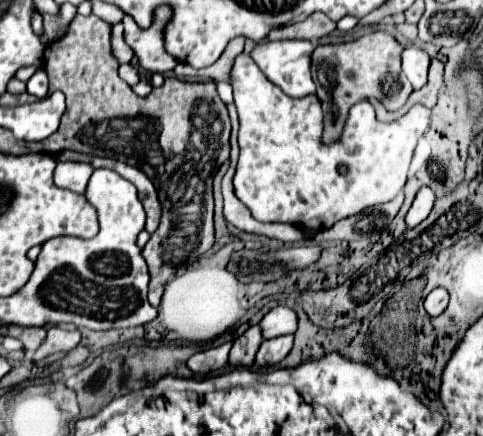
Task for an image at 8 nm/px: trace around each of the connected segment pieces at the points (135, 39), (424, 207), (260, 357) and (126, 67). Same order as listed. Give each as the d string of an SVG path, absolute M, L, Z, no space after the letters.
M166 5L158 7L154 25L148 29L140 29L130 15L122 19L124 41L132 47L140 65L150 73L168 73L178 63L172 55L164 51L164 43L162 43L162 29L164 29L164 23L168 23L170 13L172 13L170 7Z
M424 185L418 193L416 193L416 199L414 199L414 203L412 203L412 207L410 207L410 211L408 211L408 215L406 215L406 225L408 225L408 229L412 229L412 227L416 227L420 221L424 221L426 217L428 217L428 213L432 211L432 207L434 207L434 191L428 187L428 185Z
M278 335L274 339L266 339L256 355L258 365L276 365L280 363L292 349L294 335Z
M121 64L119 66L119 76L128 83L128 85L134 85L140 81L140 76L138 70L131 64Z

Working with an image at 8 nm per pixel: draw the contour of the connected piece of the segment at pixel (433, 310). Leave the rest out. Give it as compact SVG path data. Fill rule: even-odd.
M436 287L434 291L428 293L428 297L424 301L424 307L426 307L428 315L432 315L432 317L444 313L444 309L448 307L448 291L444 287Z

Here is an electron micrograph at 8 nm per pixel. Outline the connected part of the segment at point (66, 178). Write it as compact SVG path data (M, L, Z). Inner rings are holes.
M80 161L58 163L56 171L54 171L54 183L62 189L84 193L92 171L94 171L94 167L90 163L80 163Z

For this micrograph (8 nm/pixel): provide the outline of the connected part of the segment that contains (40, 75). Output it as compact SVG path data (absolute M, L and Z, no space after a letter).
M38 67L36 73L30 77L30 81L26 85L28 85L30 95L36 95L36 97L42 99L48 93L48 77L46 77L44 67Z

